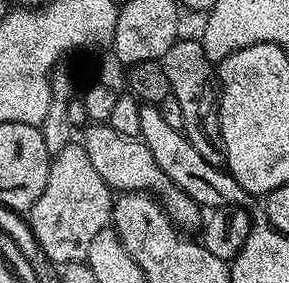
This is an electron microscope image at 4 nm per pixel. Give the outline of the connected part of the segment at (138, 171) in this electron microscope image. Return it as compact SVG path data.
M91 124L82 131L81 145L89 156L89 161L93 163L93 168L97 168L97 176L105 180L105 184L115 192L146 192L159 199L165 204L165 209L171 215L172 222L184 232L198 231L201 226L201 207L181 188L177 188L157 168L157 160L153 160L153 152L139 138L126 138L121 136L109 124Z

